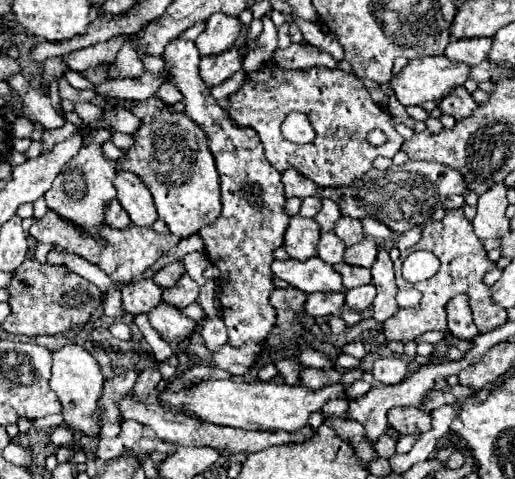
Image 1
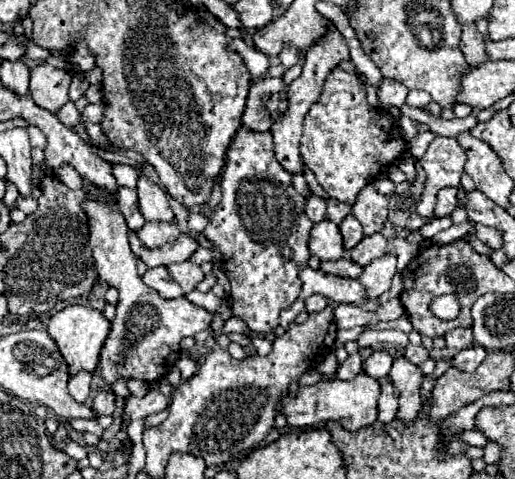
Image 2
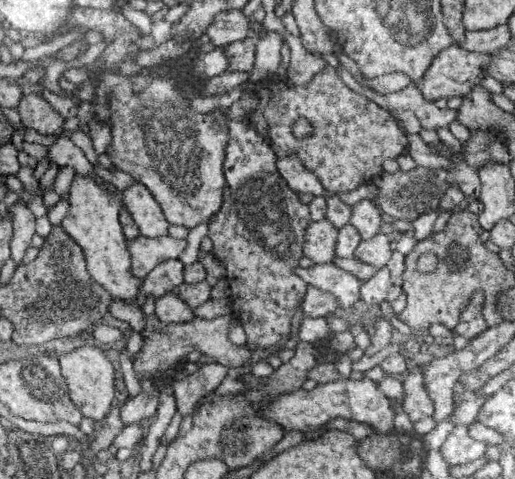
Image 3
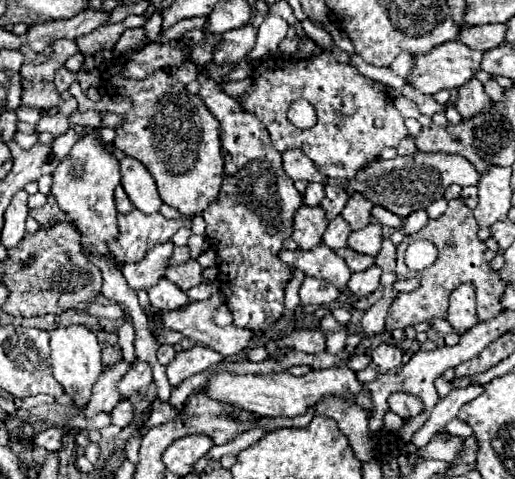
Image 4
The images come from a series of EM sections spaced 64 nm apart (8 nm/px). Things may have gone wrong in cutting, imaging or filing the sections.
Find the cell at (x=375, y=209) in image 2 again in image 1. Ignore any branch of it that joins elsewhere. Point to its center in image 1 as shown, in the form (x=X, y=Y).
(x=349, y=230)

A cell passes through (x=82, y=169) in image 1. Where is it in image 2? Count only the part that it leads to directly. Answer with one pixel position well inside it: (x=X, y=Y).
(x=143, y=344)

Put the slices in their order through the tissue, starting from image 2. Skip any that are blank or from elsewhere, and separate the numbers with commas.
2, 3, 4, 1

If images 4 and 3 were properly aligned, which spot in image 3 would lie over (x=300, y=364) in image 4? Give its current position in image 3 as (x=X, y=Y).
(x=312, y=378)

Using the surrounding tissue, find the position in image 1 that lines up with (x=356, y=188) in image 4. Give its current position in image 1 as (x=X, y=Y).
(x=354, y=201)

